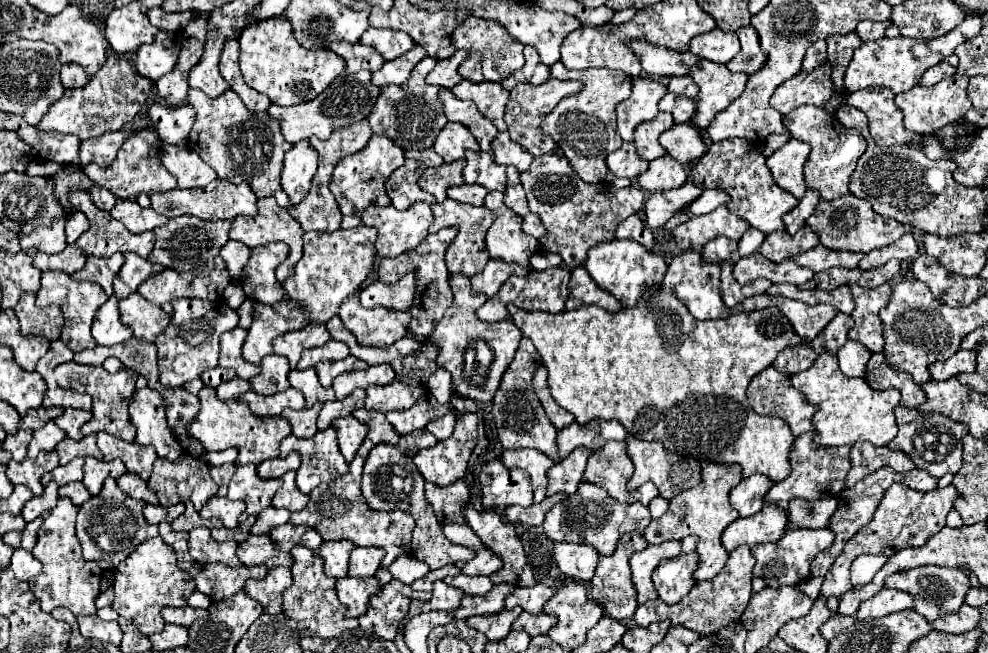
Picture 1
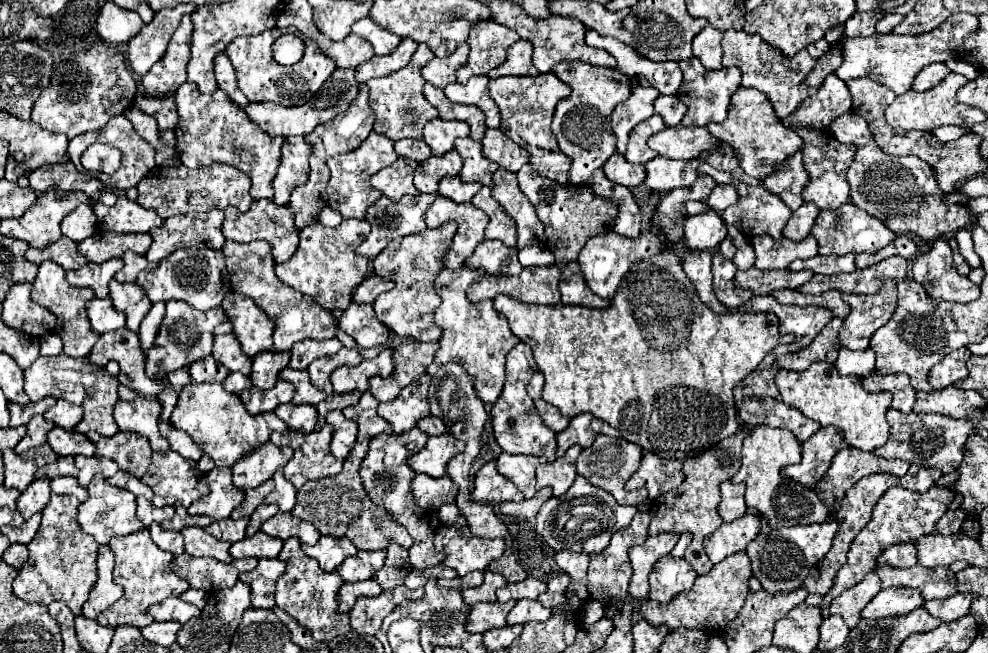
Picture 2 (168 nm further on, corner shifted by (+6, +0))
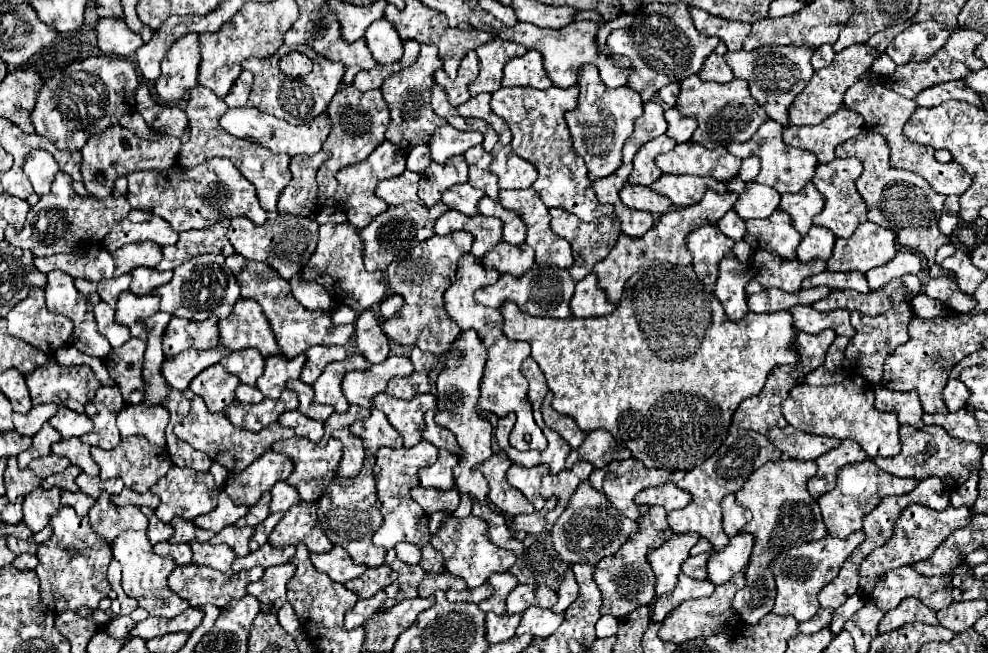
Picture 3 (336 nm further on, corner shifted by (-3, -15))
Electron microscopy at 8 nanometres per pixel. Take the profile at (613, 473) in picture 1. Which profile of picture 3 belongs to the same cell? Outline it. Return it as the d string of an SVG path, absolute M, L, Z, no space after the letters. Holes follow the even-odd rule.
M637 459L613 461L601 469L595 469L589 475L591 487L601 491L607 497L607 501L631 521L637 521L643 515L643 507L635 505L635 495L641 489L657 487L669 479L671 479L669 471L647 469Z

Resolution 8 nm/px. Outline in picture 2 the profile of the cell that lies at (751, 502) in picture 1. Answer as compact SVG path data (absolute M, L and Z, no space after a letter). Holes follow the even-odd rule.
M722 482L720 484L720 504L718 504L718 514L722 516L724 522L732 522L736 518L742 518L746 512L744 504L744 484L732 484L732 482Z

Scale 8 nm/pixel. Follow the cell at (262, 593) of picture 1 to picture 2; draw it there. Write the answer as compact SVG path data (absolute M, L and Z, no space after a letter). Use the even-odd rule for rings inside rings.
M260 558L258 566L250 572L240 574L240 580L252 588L252 606L254 608L272 608L276 580L284 572L284 564L278 558Z

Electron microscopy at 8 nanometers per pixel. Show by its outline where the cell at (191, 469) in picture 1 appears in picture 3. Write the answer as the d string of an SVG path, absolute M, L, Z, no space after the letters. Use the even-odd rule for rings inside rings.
M171 467L169 473L165 477L161 477L153 487L151 493L159 495L161 505L155 509L157 517L165 523L171 523L173 517L183 517L187 521L193 521L199 515L205 515L209 511L213 511L217 507L217 495L219 495L219 487L213 481L213 475L201 473L201 471L193 471L193 469L185 469L185 467Z

